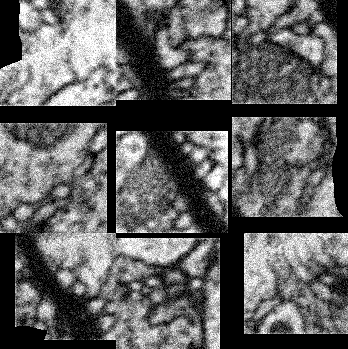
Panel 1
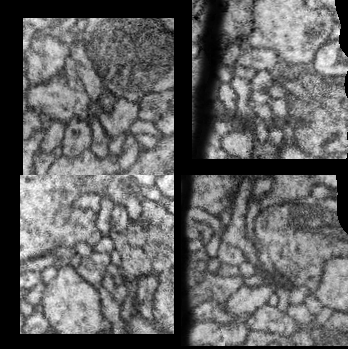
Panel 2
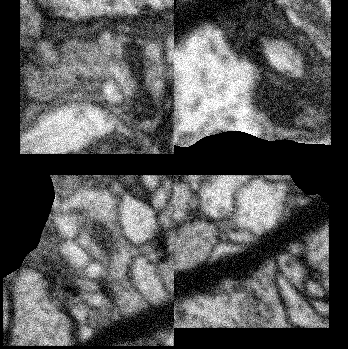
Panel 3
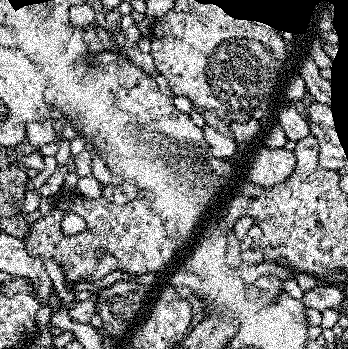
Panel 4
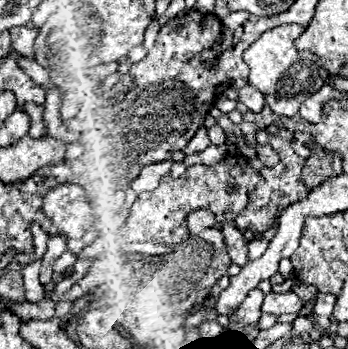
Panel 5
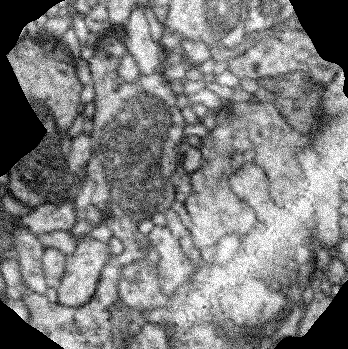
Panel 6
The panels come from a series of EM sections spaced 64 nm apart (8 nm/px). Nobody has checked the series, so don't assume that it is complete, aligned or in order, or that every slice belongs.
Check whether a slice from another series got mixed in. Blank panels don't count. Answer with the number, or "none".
3

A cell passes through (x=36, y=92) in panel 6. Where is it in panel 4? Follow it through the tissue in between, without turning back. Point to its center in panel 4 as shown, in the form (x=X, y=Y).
(x=222, y=63)

